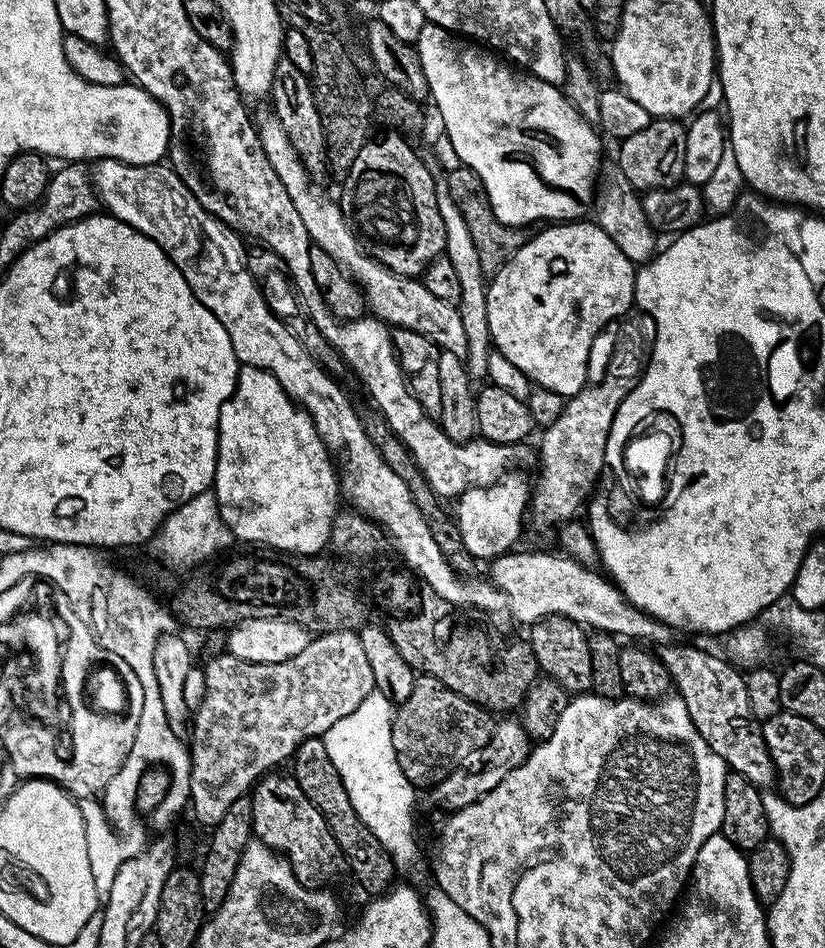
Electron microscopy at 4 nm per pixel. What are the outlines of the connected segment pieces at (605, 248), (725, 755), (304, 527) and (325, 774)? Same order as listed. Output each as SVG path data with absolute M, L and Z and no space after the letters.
M556 222L545 232L540 232L537 236L533 235L527 242L520 247L518 254L514 254L514 258L510 258L510 262L506 262L500 269L496 271L496 275L491 277L488 285L488 301L486 302L486 318L490 318L490 334L492 335L492 347L495 351L503 354L510 362L514 362L514 366L518 366L518 370L522 370L522 374L526 374L526 378L532 381L537 388L545 388L546 390L554 390L554 394L562 397L577 396L579 392L589 383L588 377L588 359L592 356L592 343L596 340L596 335L607 326L611 320L619 321L624 311L629 307L633 307L636 299L636 274L637 265L630 262L630 258L626 258L626 254L622 254L622 250L618 250L618 246L614 246L614 242L610 238L610 234L606 234L606 230L602 230L600 225L595 222Z
M669 642L659 649L660 660L672 676L675 691L686 702L686 710L702 738L722 758L731 771L742 774L761 790L777 783L776 767L764 741L761 721L750 710L746 698L745 673L723 655L715 656L704 648L692 644Z
M241 367L240 375L236 377L236 391L222 406L220 411L220 433L218 434L218 450L216 451L216 479L214 491L218 510L222 514L222 523L232 531L237 541L245 540L248 546L267 546L269 549L285 554L298 556L314 556L323 553L329 547L332 538L332 523L338 511L338 505L342 500L342 484L338 479L338 468L330 455L330 449L318 434L314 422L308 417L307 412L299 407L295 400L288 397L286 390L274 378L274 374L263 372L261 368Z
M319 736L303 740L296 748L290 761L290 774L298 782L302 794L318 806L322 818L326 818L330 834L334 834L334 842L340 848L343 863L348 863L352 876L365 888L369 897L375 898L385 891L397 879L397 861L374 838L370 826L358 818L358 810L354 810L354 802L350 802L350 794L346 794L346 786L342 782L342 774L338 774L334 762L330 762L330 754L326 754L326 746Z

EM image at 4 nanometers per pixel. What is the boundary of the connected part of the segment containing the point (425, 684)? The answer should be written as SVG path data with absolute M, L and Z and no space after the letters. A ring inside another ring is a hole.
M417 675L410 698L395 709L392 717L392 741L402 774L417 790L431 790L441 784L466 758L486 742L494 727L493 713L445 688L438 678Z

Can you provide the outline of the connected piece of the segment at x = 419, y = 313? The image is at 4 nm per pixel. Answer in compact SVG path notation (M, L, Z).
M268 114L258 120L258 131L262 150L266 150L266 158L270 158L270 166L274 166L274 174L278 174L278 182L286 186L286 194L290 194L290 202L294 202L294 210L302 217L302 222L308 231L308 237L313 245L338 262L345 272L360 285L364 291L366 308L371 315L392 328L405 328L415 330L430 338L440 347L441 352L449 352L461 358L467 357L466 330L462 330L462 318L455 303L434 298L430 290L419 279L411 276L400 276L391 272L382 262L378 262L369 253L362 243L355 227L350 223L349 217L315 184L313 173L308 171L302 162L298 150L286 136L282 122L274 114Z

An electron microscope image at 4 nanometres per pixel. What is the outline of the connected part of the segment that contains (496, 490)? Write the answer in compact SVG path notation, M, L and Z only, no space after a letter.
M509 470L498 482L485 488L471 488L458 497L456 521L461 532L460 543L473 559L496 559L511 551L522 532L522 524L530 506L530 480Z

